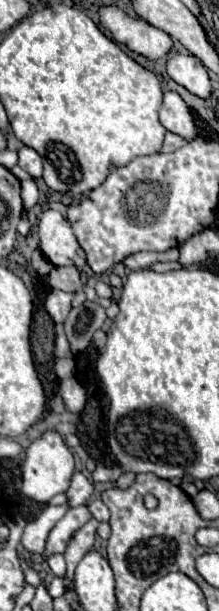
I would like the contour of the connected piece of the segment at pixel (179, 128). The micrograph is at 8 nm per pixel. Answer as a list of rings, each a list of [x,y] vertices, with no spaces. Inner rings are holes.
[[[165,92],[163,106],[159,110],[159,120],[169,132],[181,136],[187,142],[197,138],[193,116],[177,92]]]

